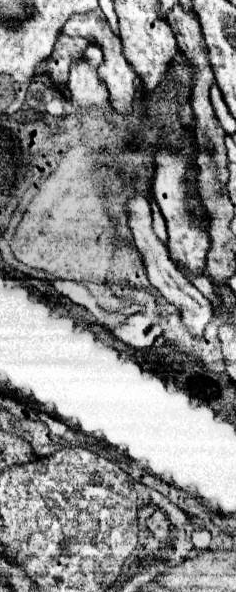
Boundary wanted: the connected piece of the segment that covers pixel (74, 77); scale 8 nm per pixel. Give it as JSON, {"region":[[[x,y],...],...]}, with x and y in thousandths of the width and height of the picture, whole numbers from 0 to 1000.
{"region":[[[411,76],[360,79],[352,100],[309,103],[309,110],[301,110],[284,147],[326,177],[343,177],[352,184],[436,181],[445,194],[462,194],[462,188],[453,188],[462,154],[445,150],[445,140],[428,137],[428,130],[411,123],[411,110],[428,106],[428,96],[436,93]]]}

